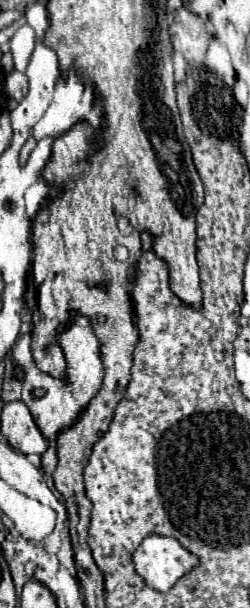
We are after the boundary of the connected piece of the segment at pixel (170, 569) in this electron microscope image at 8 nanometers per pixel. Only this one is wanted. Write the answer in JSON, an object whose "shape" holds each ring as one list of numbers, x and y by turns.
{"shape":[[160,534,146,536,132,560,142,580,158,592,168,592,182,576,200,564,200,558,186,550,176,538]]}

